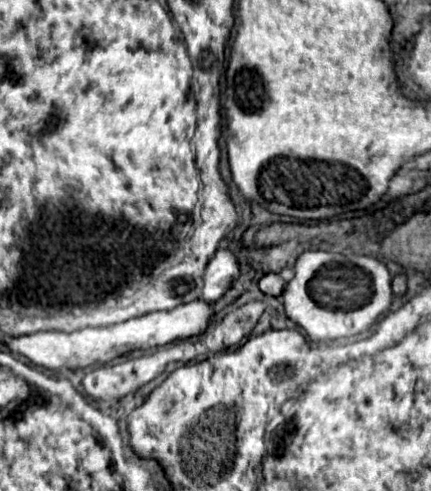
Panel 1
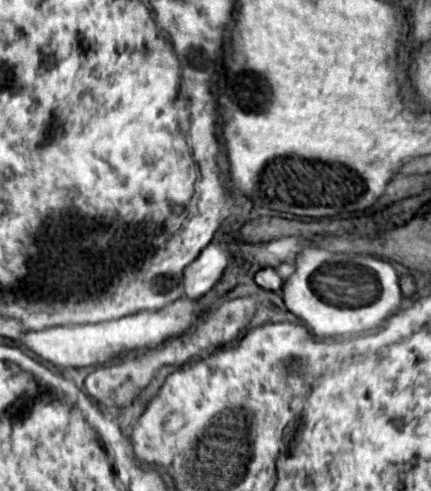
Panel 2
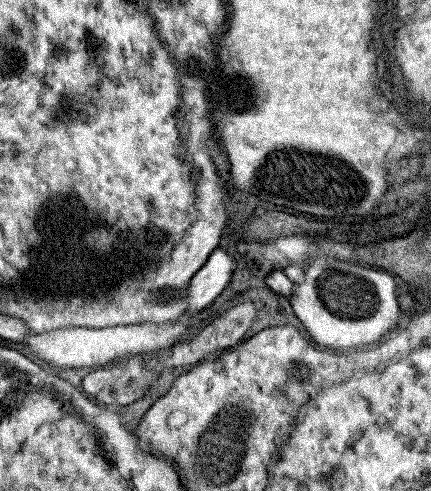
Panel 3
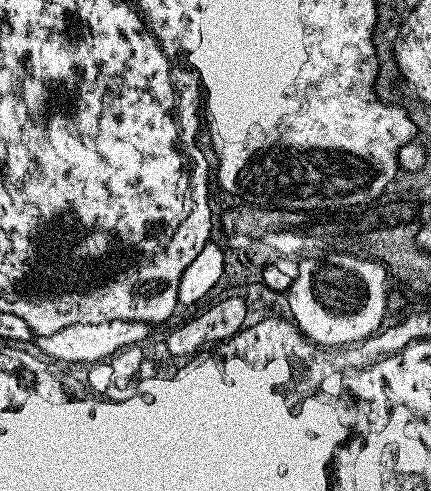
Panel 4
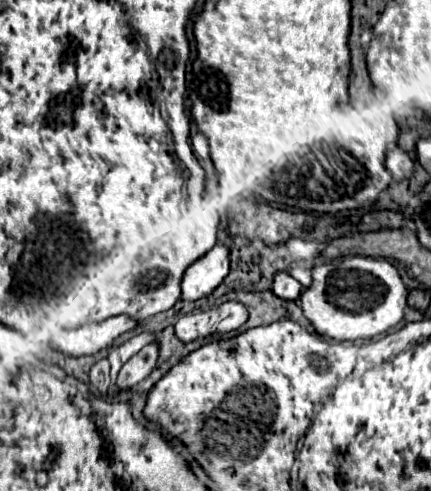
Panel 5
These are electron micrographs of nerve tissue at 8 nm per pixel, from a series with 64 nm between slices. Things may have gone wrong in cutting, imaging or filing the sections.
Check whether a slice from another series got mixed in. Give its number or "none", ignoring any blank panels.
none

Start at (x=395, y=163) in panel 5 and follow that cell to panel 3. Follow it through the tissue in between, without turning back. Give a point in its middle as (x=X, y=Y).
(x=408, y=169)

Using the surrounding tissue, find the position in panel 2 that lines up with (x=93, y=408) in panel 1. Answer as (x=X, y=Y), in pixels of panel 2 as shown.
(x=96, y=411)

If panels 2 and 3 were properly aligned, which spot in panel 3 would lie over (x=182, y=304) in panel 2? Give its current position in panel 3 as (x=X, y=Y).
(x=191, y=313)

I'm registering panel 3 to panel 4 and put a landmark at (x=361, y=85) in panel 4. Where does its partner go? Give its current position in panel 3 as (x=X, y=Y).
(x=354, y=85)

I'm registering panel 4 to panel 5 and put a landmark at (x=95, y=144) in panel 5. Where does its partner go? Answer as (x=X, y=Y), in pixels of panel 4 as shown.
(x=99, y=142)

